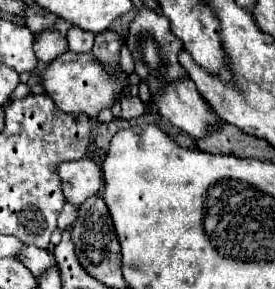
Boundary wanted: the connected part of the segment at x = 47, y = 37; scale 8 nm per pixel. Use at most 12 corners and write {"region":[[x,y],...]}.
{"region":[[56,32],[36,36],[34,52],[52,64],[68,50],[68,40]]}

